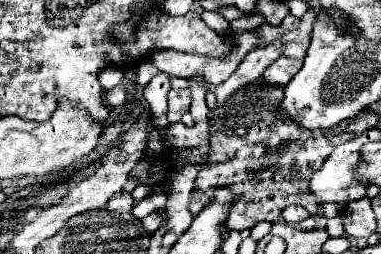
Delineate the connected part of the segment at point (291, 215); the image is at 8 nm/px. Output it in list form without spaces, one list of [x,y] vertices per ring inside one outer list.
[[[289,205],[289,207],[283,211],[283,219],[285,219],[289,225],[295,225],[295,223],[303,221],[305,217],[309,217],[309,213],[307,213],[303,207],[297,207],[297,205]]]

